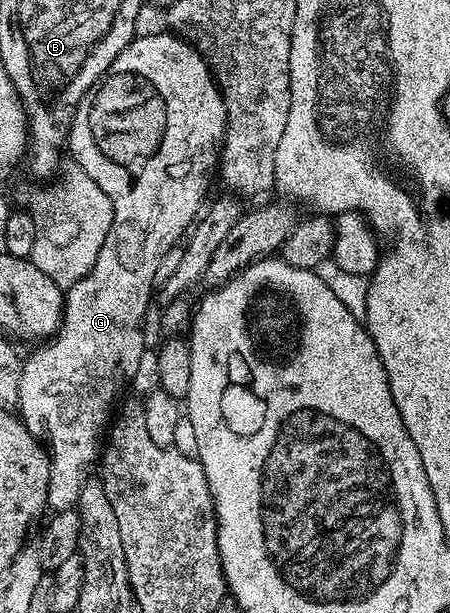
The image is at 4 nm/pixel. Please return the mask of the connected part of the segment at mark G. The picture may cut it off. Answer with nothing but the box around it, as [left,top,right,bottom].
[16,31,227,513]

